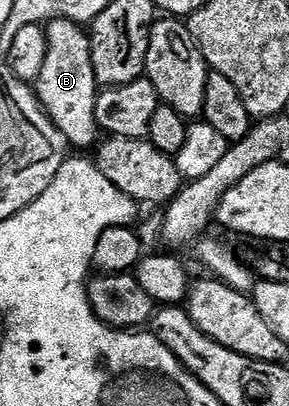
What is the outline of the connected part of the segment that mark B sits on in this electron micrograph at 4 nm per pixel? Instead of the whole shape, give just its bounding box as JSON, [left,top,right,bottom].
[33,19,100,151]

